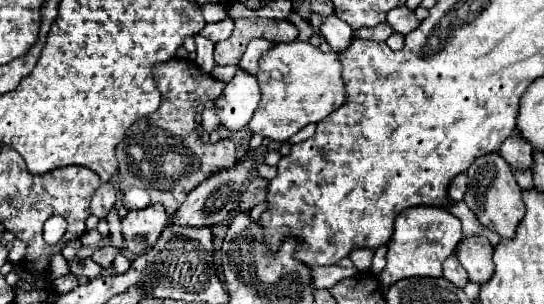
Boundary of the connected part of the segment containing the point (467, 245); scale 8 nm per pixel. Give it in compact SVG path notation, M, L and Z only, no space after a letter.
M467 236L457 244L455 258L467 270L469 280L483 284L493 274L493 246L485 236Z

